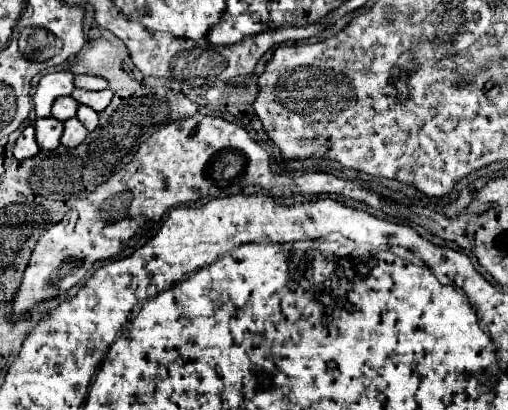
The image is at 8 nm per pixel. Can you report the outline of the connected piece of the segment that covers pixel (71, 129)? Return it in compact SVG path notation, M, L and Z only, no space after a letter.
M69 118L65 122L61 144L67 146L67 148L75 148L75 146L79 146L85 140L85 136L87 136L87 130L83 128L83 124L77 118Z

